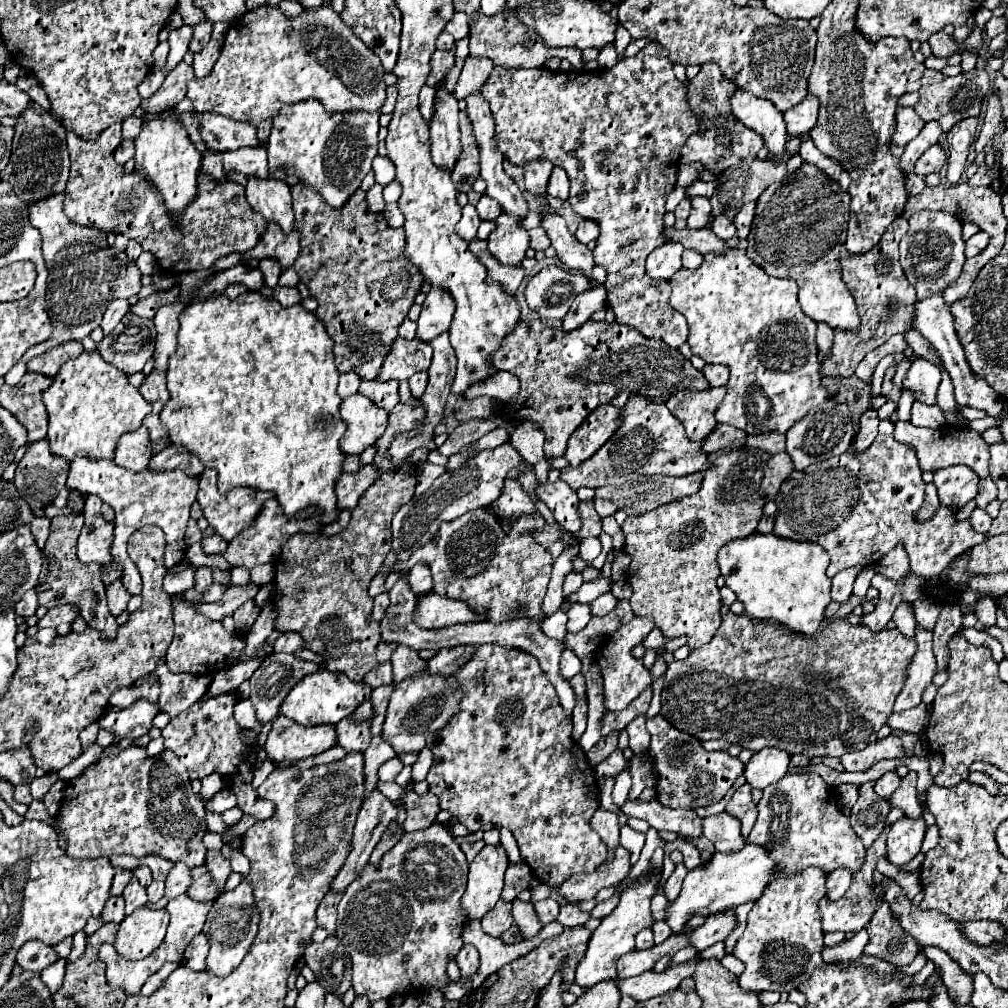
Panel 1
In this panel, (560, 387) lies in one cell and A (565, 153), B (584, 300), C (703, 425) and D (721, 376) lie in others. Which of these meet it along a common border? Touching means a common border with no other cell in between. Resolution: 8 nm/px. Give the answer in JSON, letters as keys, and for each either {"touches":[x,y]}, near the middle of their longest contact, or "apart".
{"A":{"touches":[645,336]},"B":{"touches":[576,327]},"C":{"touches":[685,390]},"D":{"touches":[705,378]}}

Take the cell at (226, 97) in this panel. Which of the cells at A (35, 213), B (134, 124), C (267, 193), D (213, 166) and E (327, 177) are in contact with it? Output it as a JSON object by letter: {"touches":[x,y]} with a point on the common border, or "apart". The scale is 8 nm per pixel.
{"A":"apart","B":"apart","C":"apart","D":"apart","E":{"touches":[325,108]}}

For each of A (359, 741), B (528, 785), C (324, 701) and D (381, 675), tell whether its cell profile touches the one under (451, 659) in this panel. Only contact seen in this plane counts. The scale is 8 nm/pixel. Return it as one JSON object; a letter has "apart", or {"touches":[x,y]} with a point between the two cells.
{"A":"apart","B":{"touches":[464,663]},"C":"apart","D":"apart"}

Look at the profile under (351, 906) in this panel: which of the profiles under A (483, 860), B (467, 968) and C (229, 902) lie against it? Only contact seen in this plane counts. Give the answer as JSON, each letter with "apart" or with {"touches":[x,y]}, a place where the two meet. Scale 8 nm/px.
{"A":{"touches":[462,897]},"B":{"touches":[458,951]},"C":"apart"}

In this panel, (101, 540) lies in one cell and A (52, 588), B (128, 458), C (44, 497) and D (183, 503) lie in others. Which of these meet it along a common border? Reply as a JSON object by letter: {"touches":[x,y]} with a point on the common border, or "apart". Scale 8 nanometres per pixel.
{"A":{"touches":[77,545]},"B":"apart","C":"apart","D":{"touches":[111,542]}}

